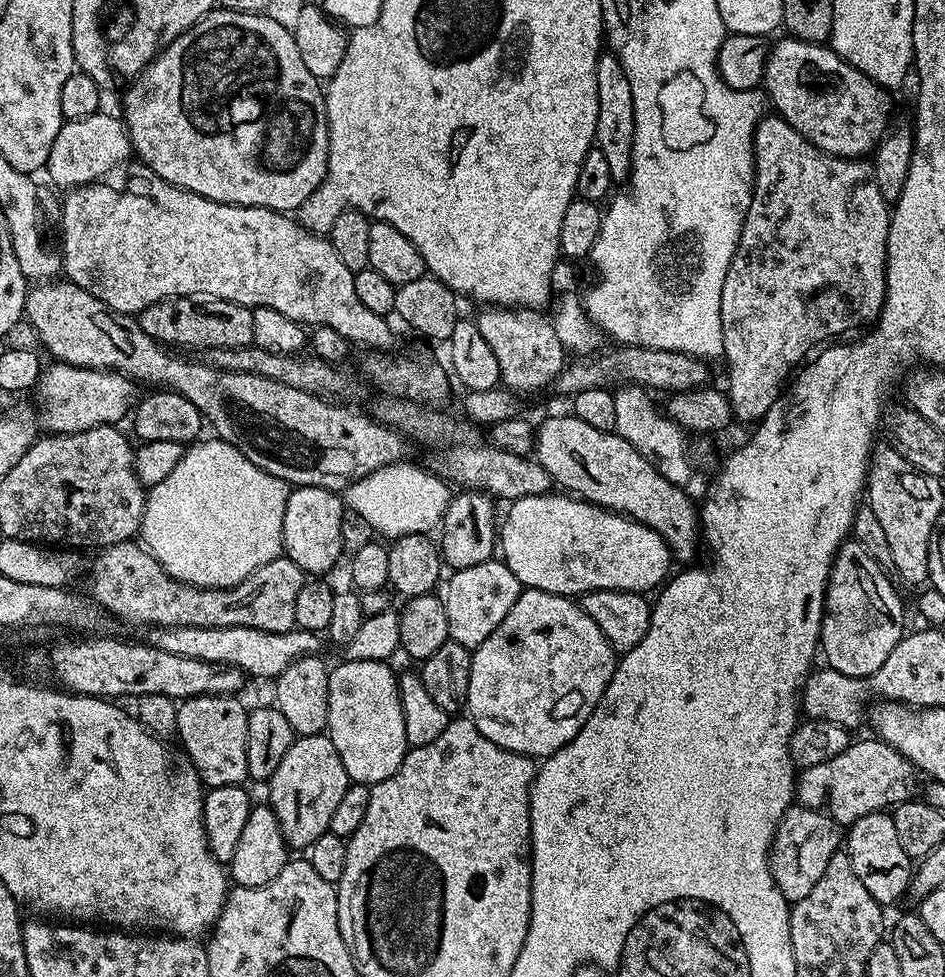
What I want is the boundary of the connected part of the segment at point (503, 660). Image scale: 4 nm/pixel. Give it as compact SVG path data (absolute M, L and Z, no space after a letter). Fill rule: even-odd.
M537 588L521 591L498 630L472 652L467 715L490 742L508 752L547 758L565 748L592 717L618 663L610 642L575 599Z

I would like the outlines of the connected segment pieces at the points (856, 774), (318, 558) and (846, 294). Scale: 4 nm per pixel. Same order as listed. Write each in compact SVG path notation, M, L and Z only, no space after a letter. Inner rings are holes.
M879 738L860 740L849 743L848 749L838 758L830 758L830 762L818 762L818 766L803 769L798 776L798 800L803 807L819 808L834 817L837 824L850 826L858 818L871 812L883 812L900 804L904 800L913 799L916 788L917 769L911 760L903 756L891 744L885 744Z
M293 487L288 494L284 521L282 522L282 534L284 535L283 555L293 560L305 574L320 578L336 564L336 559L342 556L342 514L346 511L346 505L335 491L322 488Z
M765 115L756 125L756 135L752 141L754 153L754 179L752 181L752 201L740 231L740 240L736 244L733 260L736 262L736 272L740 272L740 280L748 280L748 284L760 284L760 288L790 286L794 290L802 288L836 288L836 328L844 334L848 328L856 328L859 324L871 325L879 317L884 305L884 270L888 254L888 222L890 219L890 204L882 198L882 190L876 181L876 172L871 163L864 158L849 158L847 156L832 156L816 147L798 130L794 130L779 115Z

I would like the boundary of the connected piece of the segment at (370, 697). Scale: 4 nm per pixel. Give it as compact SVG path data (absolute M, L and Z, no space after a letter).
M341 659L342 662L337 668L333 667L328 673L328 727L326 734L334 742L334 750L338 750L338 758L342 758L342 766L346 766L346 774L349 781L353 784L367 784L369 786L382 782L386 778L390 778L390 774L394 774L394 770L398 770L398 766L402 766L404 756L410 747L406 738L406 730L404 729L404 715L400 709L401 689L396 689L396 680L392 677L392 672L388 669L389 665L382 660L349 660Z

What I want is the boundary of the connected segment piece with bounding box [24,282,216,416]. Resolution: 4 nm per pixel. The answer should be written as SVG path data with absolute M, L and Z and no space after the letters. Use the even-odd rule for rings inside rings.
M36 282L29 287L28 297L24 300L24 316L35 339L44 343L53 361L74 368L117 372L133 382L141 380L144 384L152 384L148 386L177 392L194 402L201 416L205 412L216 416L216 372L204 372L204 362L175 356L180 354L150 338L139 326L127 328L120 321L123 319L94 302L92 296L76 284L48 283L52 282Z

